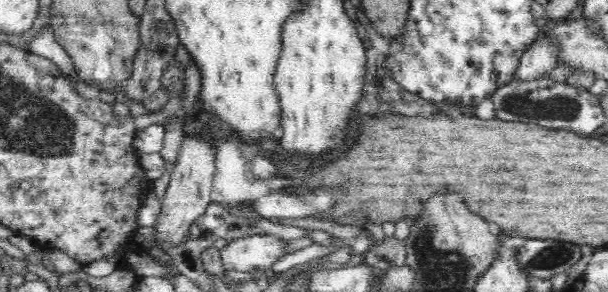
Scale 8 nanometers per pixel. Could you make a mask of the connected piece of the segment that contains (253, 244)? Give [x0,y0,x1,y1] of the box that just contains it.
[219,235,286,272]

